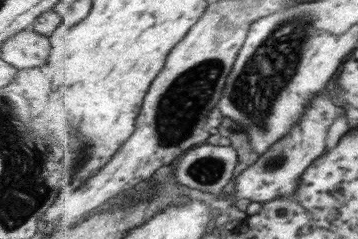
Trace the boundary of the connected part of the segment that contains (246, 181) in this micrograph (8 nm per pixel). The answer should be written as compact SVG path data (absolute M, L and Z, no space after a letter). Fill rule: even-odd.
M324 91L324 95L320 95L320 99L316 99L316 103L310 105L308 105L308 115L304 115L300 124L294 125L294 129L286 137L262 154L242 175L238 175L236 179L238 200L250 199L264 203L278 197L290 197L298 192L304 171L324 153L326 149L324 139L328 137L330 125L338 117L338 107L334 105L328 91Z

